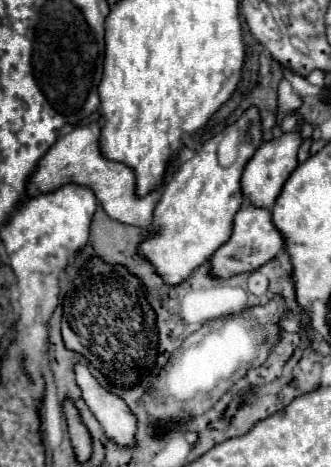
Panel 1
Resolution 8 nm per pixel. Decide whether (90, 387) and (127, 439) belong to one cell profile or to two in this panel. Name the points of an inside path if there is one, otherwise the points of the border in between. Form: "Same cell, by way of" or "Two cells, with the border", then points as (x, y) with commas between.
Same cell, by way of (108, 413)

